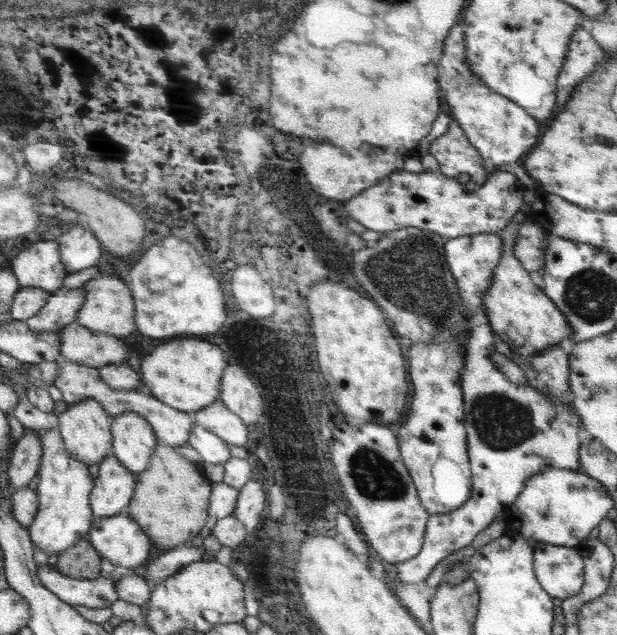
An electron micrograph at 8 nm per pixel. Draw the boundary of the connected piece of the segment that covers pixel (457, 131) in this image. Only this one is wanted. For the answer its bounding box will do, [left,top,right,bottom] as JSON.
[429,117,487,185]

